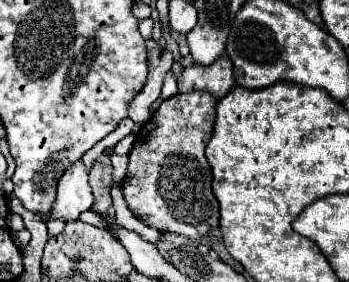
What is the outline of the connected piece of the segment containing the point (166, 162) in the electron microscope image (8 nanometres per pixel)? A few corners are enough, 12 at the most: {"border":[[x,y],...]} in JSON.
{"border":[[177,93],[137,133],[123,179],[145,225],[219,227],[205,147],[215,99]]}

